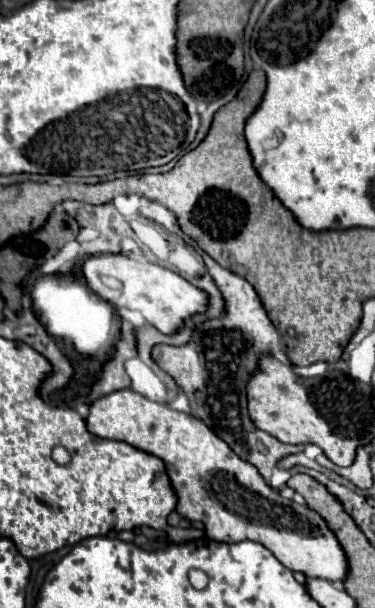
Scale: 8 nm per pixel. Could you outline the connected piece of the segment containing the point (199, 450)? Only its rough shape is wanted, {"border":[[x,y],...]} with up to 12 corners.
{"border":[[133,390],[87,428],[159,456],[177,512],[289,570],[347,580],[327,520],[293,510],[199,418]]}

